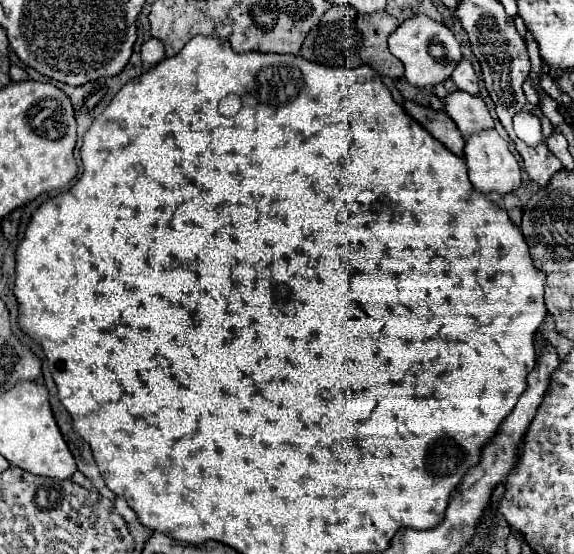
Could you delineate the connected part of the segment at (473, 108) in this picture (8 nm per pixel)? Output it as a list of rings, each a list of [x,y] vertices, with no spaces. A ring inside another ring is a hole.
[[[457,89],[445,97],[445,111],[455,121],[463,137],[493,127],[489,109],[479,95],[471,95],[467,91]]]

